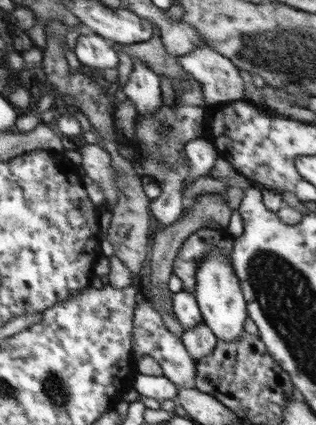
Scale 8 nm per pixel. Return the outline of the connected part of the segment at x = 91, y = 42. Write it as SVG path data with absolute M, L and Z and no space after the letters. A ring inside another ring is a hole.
M84 32L77 37L75 54L80 64L94 69L94 74L104 78L104 71L118 67L118 52L104 37Z

